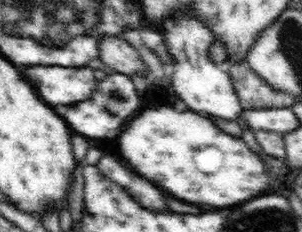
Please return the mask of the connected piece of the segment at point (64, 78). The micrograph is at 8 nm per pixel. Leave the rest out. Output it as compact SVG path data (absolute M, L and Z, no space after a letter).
M37 66L37 70L29 70L25 68L25 74L29 74L29 78L33 78L33 84L39 88L39 94L45 102L49 104L74 104L89 100L95 92L98 80L95 80L93 69L88 66L83 66L73 70L73 67L63 68L63 66Z

